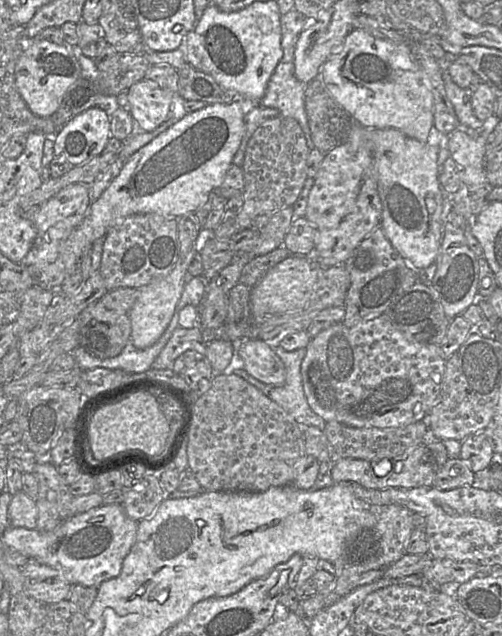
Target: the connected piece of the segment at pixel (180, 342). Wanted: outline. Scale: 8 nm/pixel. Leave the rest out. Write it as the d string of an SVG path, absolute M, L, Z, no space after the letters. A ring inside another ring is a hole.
M178 326L165 347L155 359L152 369L172 369L175 360L188 350L198 352L203 358L206 355L206 343L199 327L185 329Z

